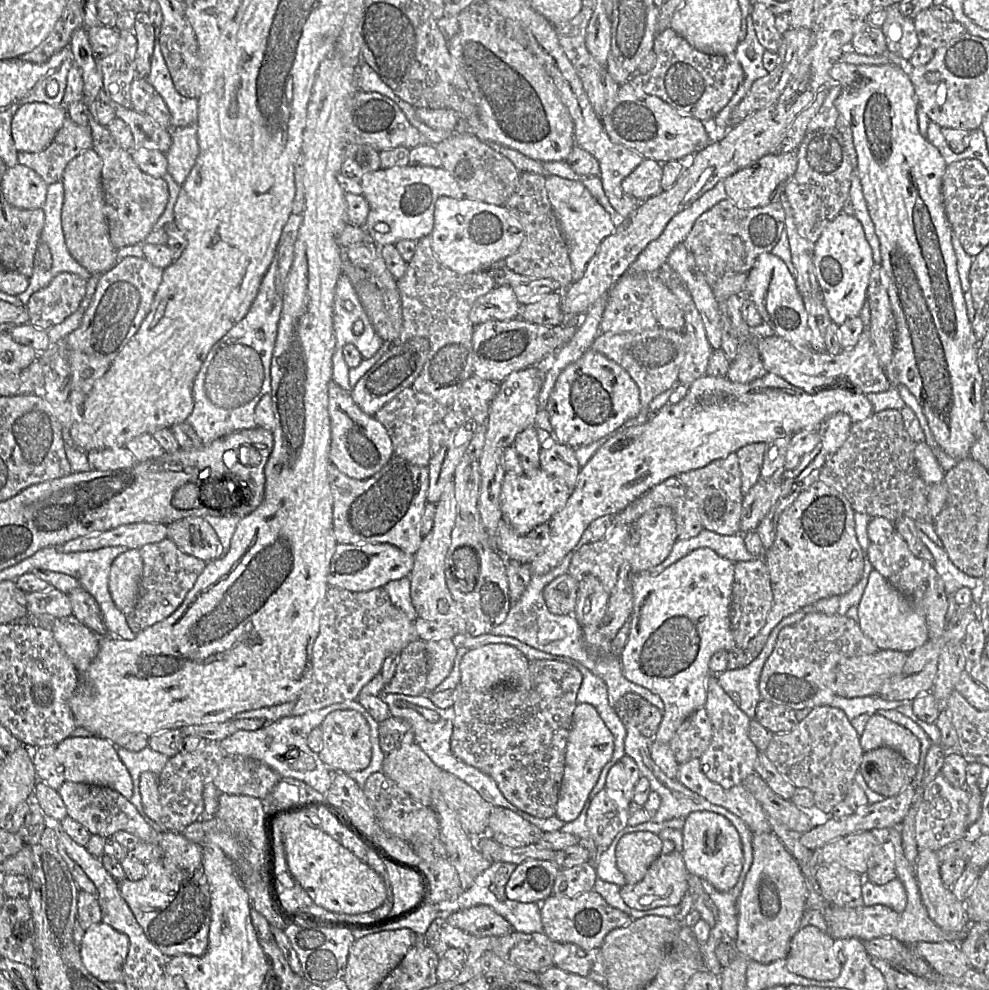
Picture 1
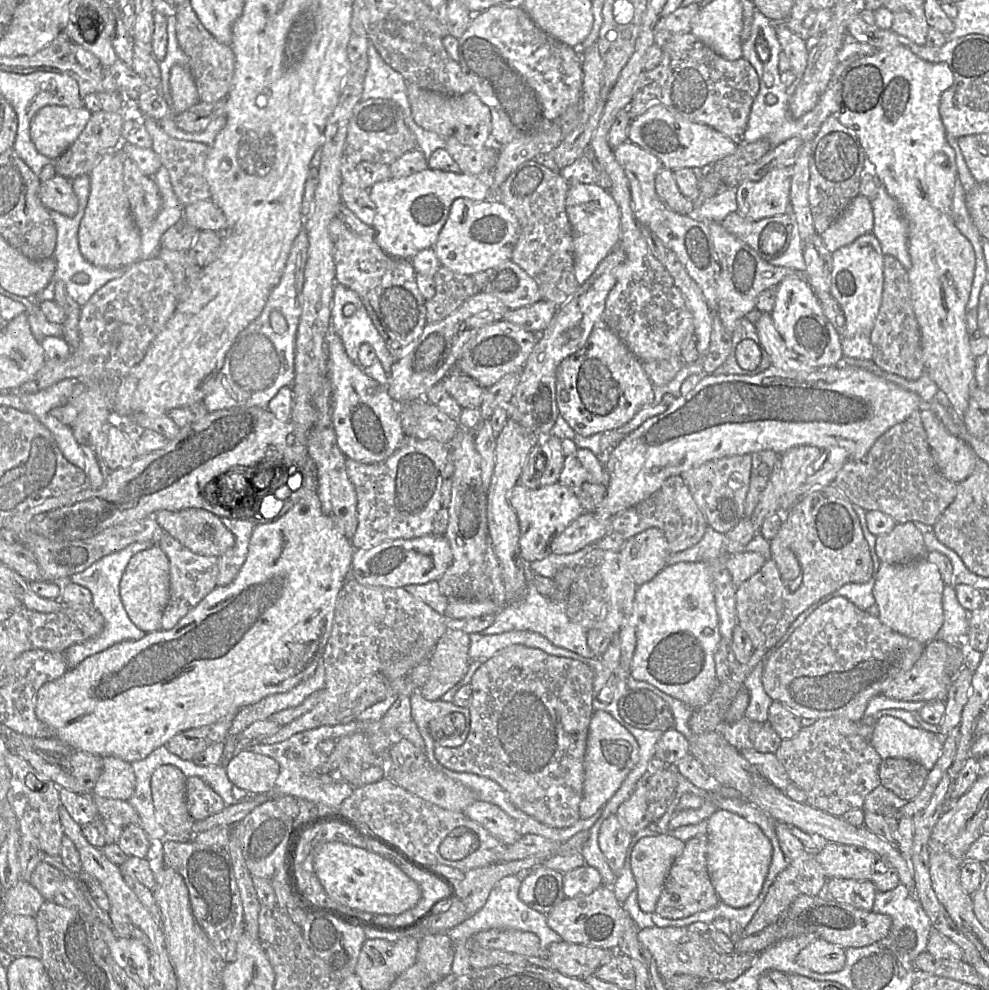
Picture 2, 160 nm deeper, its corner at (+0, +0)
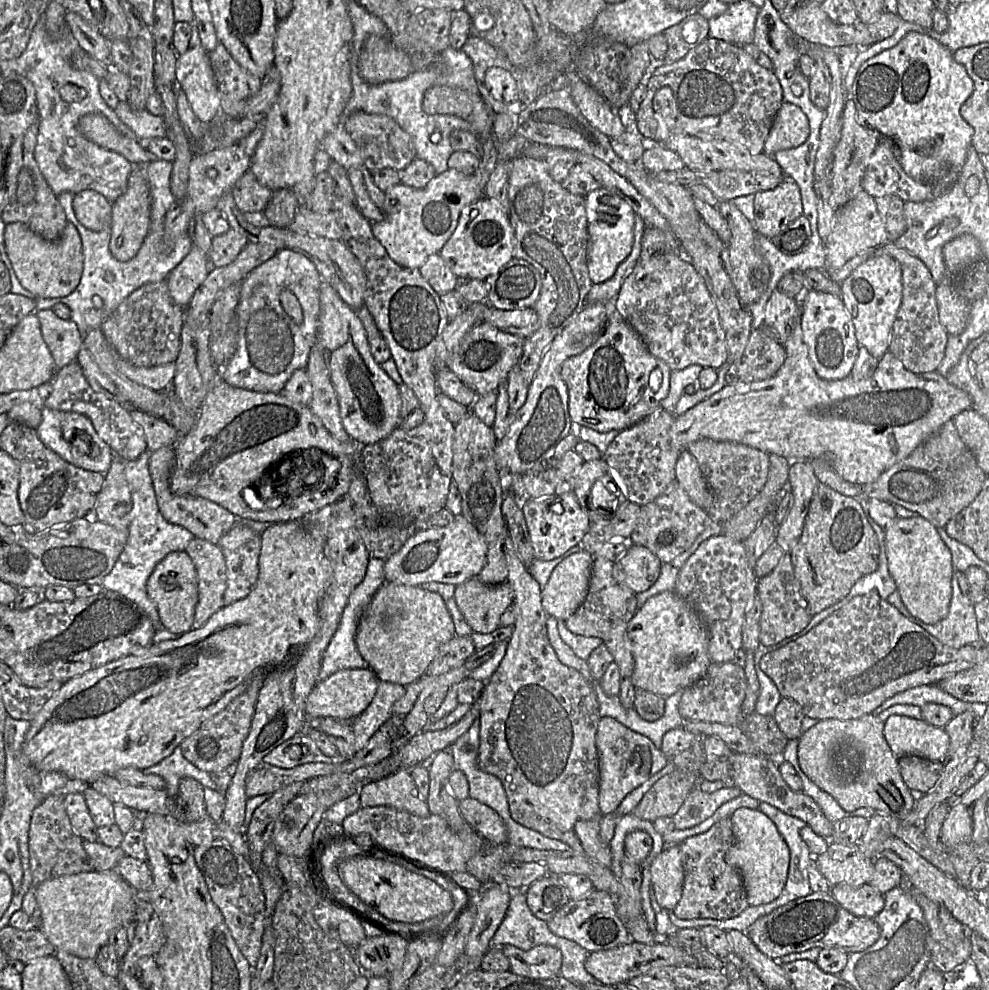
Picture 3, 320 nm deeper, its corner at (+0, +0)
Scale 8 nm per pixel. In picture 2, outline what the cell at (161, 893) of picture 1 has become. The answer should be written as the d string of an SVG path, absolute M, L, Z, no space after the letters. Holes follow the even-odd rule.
M166 839L153 848L152 854L156 851L159 852L162 861L166 866L174 869L183 877L188 889L193 917L204 930L217 953L226 963L234 961L236 957L237 942L244 933L245 928L243 905L228 848L206 846L192 840L178 841Z

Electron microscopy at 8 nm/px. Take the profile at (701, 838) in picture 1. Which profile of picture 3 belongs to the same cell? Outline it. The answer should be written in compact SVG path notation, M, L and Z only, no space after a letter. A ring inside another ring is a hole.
M737 809L732 815L734 843L725 861L741 873L749 906L775 900L782 892L788 876L790 852L775 823L759 810Z

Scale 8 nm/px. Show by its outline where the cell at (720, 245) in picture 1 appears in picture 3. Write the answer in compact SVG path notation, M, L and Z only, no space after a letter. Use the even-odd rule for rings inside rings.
M802 215L786 225L770 240L783 253L796 255L805 251L811 236L812 230L809 220Z

